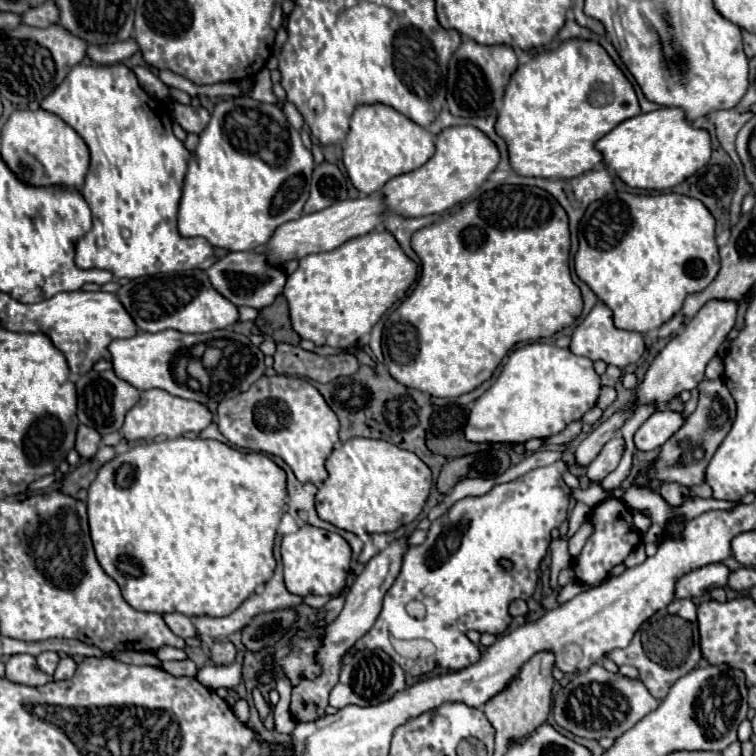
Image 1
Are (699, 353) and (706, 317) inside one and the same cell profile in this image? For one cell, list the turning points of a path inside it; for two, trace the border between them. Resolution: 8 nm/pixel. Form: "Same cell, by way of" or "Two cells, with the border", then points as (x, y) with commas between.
Same cell, by way of (697, 334)

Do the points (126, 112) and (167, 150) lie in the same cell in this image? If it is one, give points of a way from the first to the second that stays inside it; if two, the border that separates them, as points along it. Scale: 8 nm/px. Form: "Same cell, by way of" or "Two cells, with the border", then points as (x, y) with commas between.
Same cell, by way of (147, 133)

